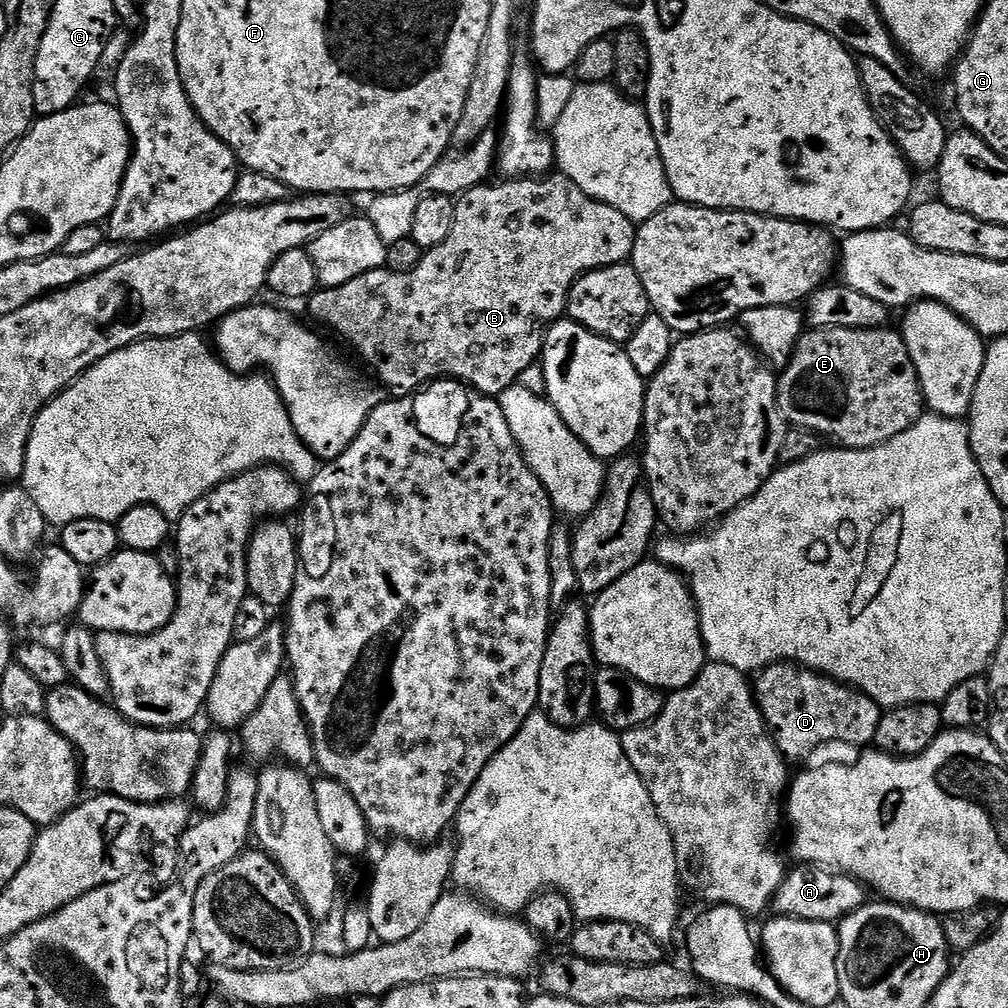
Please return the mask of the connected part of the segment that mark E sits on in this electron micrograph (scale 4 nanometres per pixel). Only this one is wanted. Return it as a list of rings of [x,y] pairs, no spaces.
[[[891,327],[875,328],[874,330],[830,330],[829,328],[818,328],[805,331],[796,344],[791,362],[779,373],[776,381],[778,407],[785,421],[793,428],[804,428],[807,432],[815,432],[817,436],[825,441],[842,448],[872,448],[876,444],[881,444],[898,434],[902,434],[902,430],[906,430],[914,421],[919,420],[925,403],[924,396],[920,393],[918,374],[914,370],[914,362],[906,350],[906,342],[903,335],[899,331],[892,331]]]

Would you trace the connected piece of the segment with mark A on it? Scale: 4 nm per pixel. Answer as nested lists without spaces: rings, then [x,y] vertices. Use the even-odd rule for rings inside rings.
[[[801,863],[785,875],[782,886],[778,886],[772,908],[776,916],[792,916],[795,920],[810,922],[839,922],[852,912],[859,910],[866,902],[865,885],[846,872],[814,864]]]

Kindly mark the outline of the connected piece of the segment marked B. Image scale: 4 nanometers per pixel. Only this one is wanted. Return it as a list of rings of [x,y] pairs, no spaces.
[[[544,174],[539,178],[504,178],[499,182],[501,184],[496,185],[485,182],[460,193],[455,201],[454,226],[450,226],[446,242],[427,249],[421,255],[418,266],[414,266],[414,270],[390,272],[387,267],[376,268],[373,272],[367,272],[358,278],[350,278],[350,282],[337,288],[320,288],[313,292],[307,301],[309,314],[318,323],[333,328],[380,375],[385,389],[393,388],[396,391],[393,393],[396,394],[411,394],[429,382],[451,378],[467,384],[469,388],[485,396],[500,397],[506,389],[517,383],[519,376],[528,366],[541,359],[544,351],[544,334],[548,331],[550,322],[555,322],[565,315],[568,292],[572,289],[573,282],[585,272],[593,272],[595,268],[608,268],[612,264],[623,264],[631,257],[637,225],[612,206],[588,197],[566,175]]]

